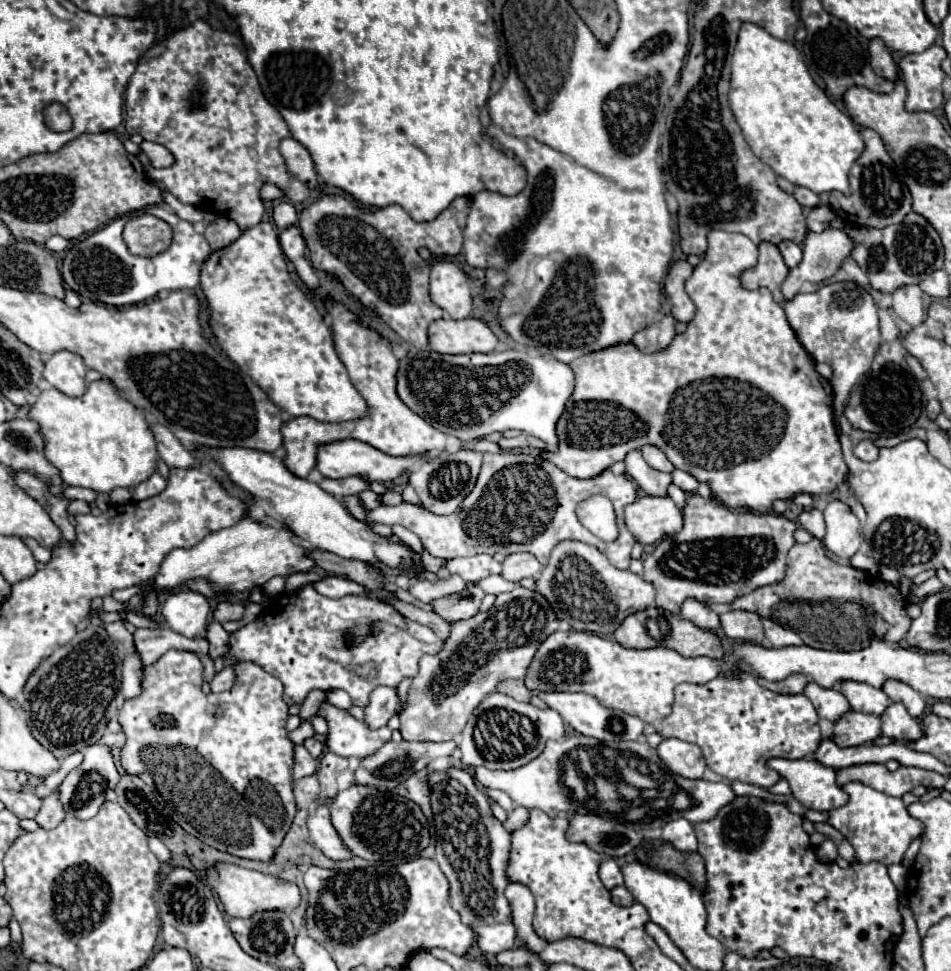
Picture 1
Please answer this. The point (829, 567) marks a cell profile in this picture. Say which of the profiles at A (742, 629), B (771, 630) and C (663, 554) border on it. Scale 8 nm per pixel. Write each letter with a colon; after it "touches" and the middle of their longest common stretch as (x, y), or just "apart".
A: touches (747, 610)
B: touches (785, 627)
C: touches (771, 583)

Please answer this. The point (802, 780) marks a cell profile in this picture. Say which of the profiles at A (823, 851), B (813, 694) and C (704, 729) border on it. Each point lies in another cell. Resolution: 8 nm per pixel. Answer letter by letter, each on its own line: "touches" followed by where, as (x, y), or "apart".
A: apart
B: apart
C: touches (784, 757)

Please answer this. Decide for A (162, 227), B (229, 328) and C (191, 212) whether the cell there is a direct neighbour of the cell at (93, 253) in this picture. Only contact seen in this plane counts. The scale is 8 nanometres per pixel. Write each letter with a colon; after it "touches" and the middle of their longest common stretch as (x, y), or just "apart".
A: touches (151, 255)
B: touches (200, 268)
C: touches (179, 217)

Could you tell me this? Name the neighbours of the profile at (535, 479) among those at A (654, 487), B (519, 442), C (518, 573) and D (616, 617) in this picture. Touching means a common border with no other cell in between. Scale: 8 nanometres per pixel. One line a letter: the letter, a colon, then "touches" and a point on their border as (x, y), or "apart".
A: touches (633, 480)
B: touches (518, 450)
C: touches (527, 552)
D: touches (586, 543)

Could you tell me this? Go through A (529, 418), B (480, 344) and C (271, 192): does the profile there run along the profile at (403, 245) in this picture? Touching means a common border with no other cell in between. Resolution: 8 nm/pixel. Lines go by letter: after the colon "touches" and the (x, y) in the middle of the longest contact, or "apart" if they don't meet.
A: touches (418, 350)
B: touches (437, 319)
C: apart

